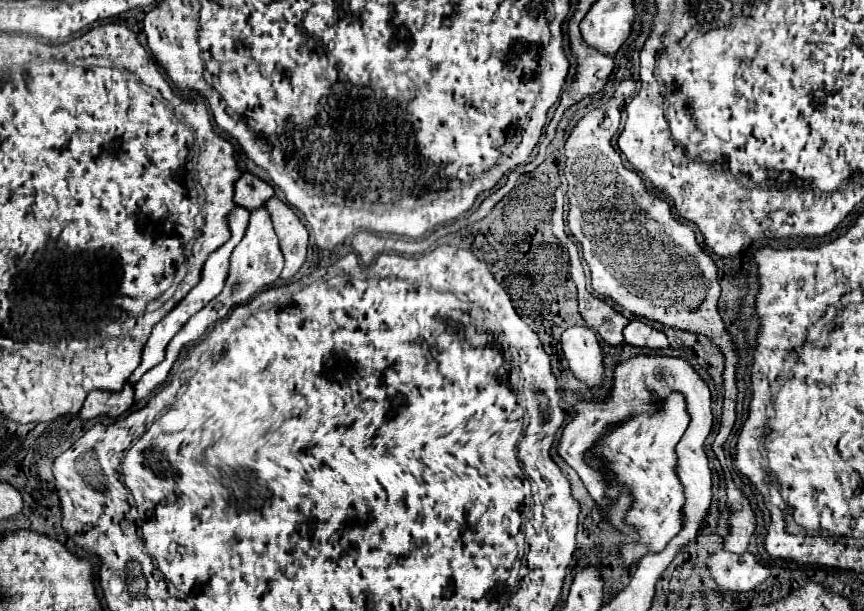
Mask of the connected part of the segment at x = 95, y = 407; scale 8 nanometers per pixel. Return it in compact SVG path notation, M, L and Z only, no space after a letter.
M128 381L120 391L90 391L84 407L80 409L82 419L92 419L98 415L108 415L108 417L120 417L128 413L134 405L134 385Z

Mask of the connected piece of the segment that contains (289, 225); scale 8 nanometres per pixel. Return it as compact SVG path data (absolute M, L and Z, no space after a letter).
M276 195L270 197L264 203L264 207L270 211L274 231L280 239L280 249L282 249L282 255L284 255L282 277L290 279L306 259L308 231L302 225L302 221L298 219L298 215L284 201L280 201Z

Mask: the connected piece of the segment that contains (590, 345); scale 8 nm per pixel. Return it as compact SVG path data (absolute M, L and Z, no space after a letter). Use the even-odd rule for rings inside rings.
M570 327L562 333L560 343L572 373L590 387L598 387L602 381L602 351L594 331L588 327Z

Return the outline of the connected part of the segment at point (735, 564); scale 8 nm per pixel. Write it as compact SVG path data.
M718 551L706 561L706 565L710 567L716 583L730 591L750 591L764 583L772 573L770 567L754 561L752 553L736 555L730 551Z

